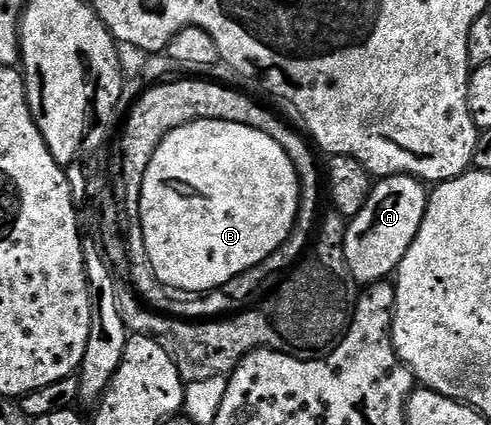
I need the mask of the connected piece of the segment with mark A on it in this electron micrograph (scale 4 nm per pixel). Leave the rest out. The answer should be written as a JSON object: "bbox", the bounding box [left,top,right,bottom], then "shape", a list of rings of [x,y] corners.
{"bbox":[341,174,430,286],"shape":[[[410,174],[380,179],[371,190],[361,212],[348,221],[341,254],[350,274],[361,286],[388,279],[399,267],[424,219],[430,198],[426,185]]]}

